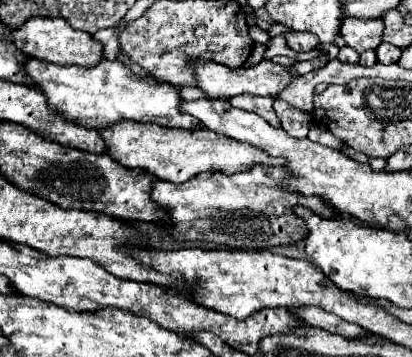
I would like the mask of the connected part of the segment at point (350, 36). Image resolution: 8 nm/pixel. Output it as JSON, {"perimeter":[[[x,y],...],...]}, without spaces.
{"perimeter":[[[345,17],[341,25],[341,35],[349,47],[357,53],[367,49],[377,49],[381,45],[381,33],[385,25],[379,21],[357,21],[357,17]]]}

